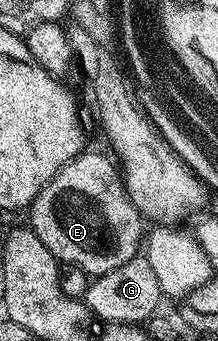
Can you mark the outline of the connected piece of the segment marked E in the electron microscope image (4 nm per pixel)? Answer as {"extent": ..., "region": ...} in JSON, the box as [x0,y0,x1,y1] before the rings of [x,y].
{"extent":[28,152,144,276],"region":[[[83,152],[77,154],[68,164],[64,164],[64,168],[60,168],[60,172],[56,172],[54,179],[34,197],[34,201],[28,207],[29,214],[28,225],[36,232],[36,236],[40,236],[44,248],[48,248],[48,252],[52,252],[52,256],[58,259],[59,263],[76,264],[80,268],[84,268],[84,272],[91,276],[107,274],[108,272],[112,272],[112,268],[120,268],[120,264],[128,264],[128,260],[139,257],[140,251],[144,246],[144,229],[142,230],[143,215],[140,213],[138,207],[135,206],[134,199],[127,194],[126,184],[119,167],[117,165],[113,166],[102,154]]]}

